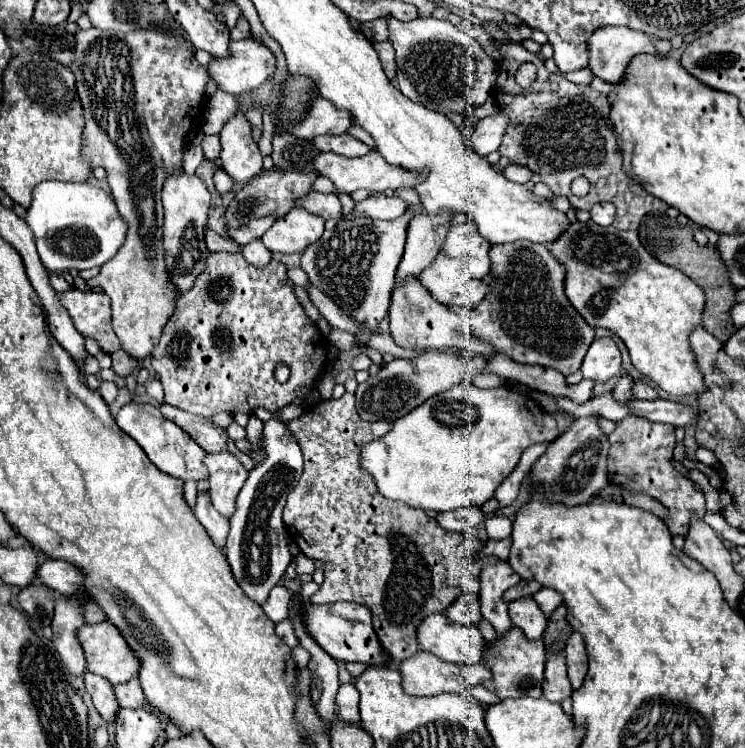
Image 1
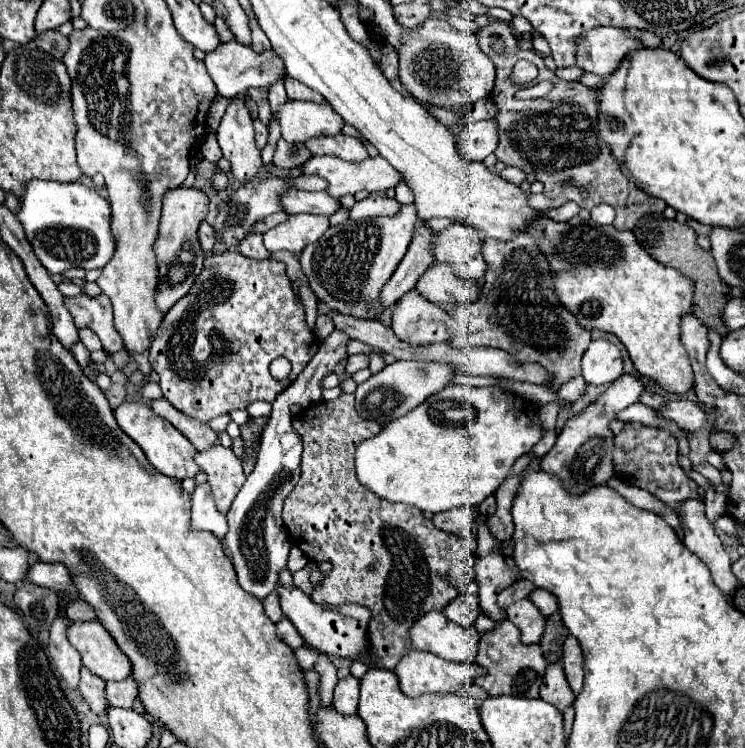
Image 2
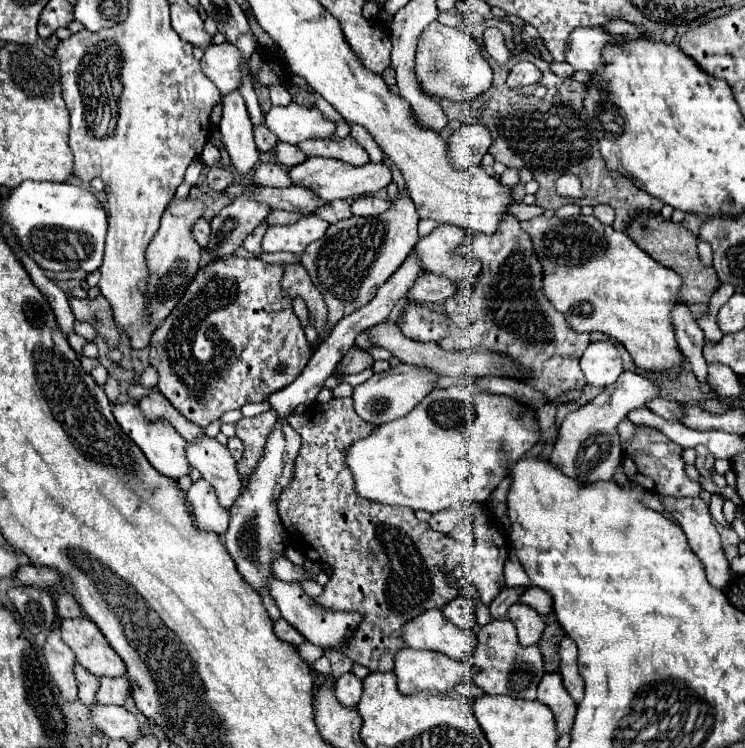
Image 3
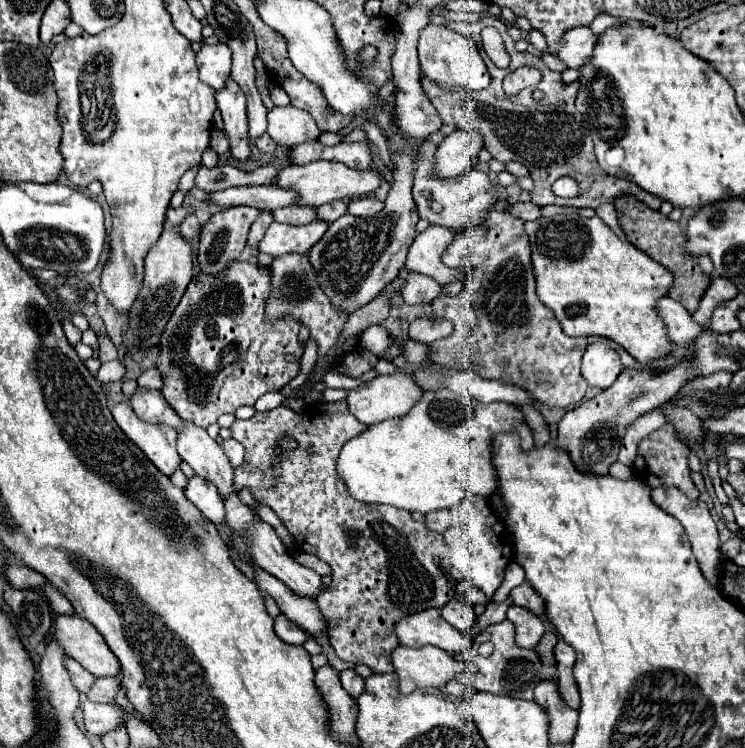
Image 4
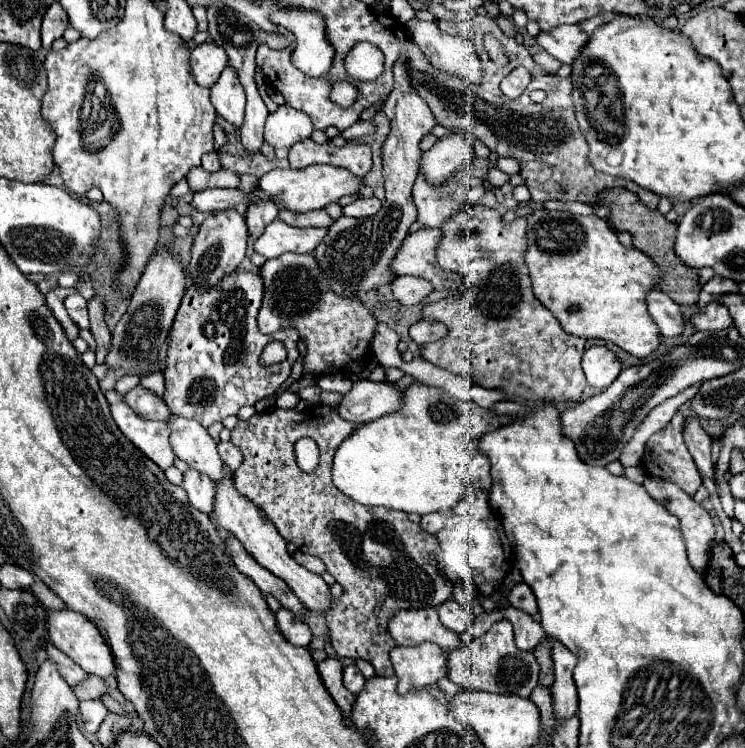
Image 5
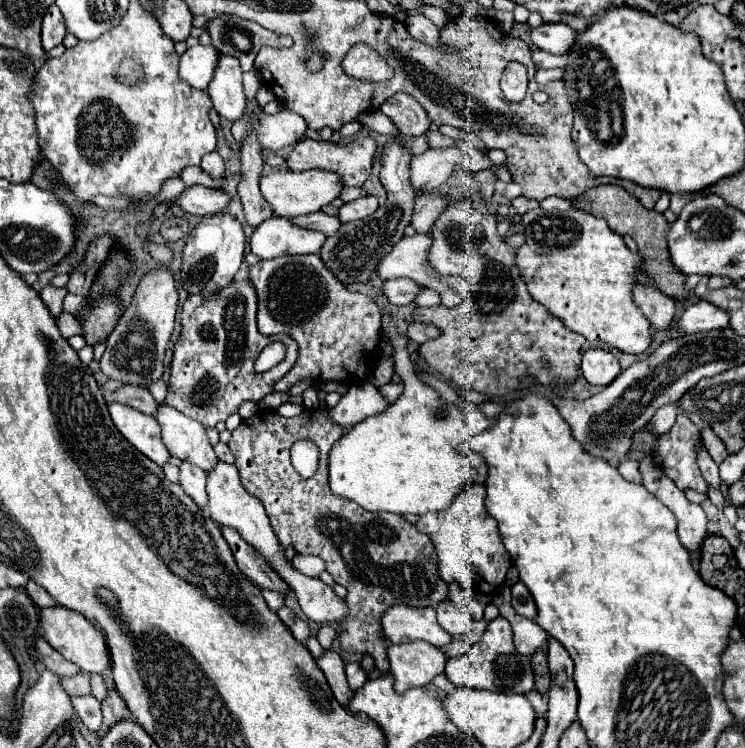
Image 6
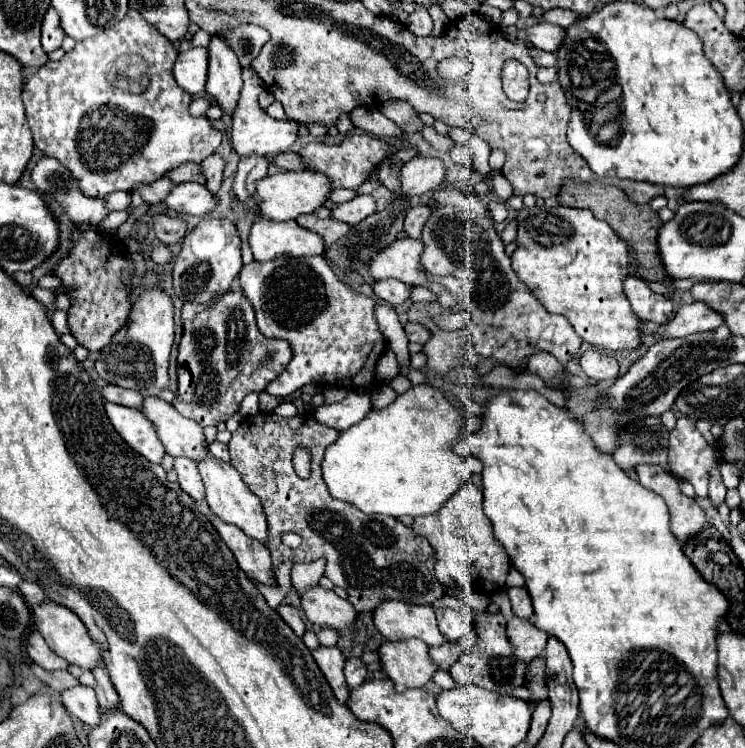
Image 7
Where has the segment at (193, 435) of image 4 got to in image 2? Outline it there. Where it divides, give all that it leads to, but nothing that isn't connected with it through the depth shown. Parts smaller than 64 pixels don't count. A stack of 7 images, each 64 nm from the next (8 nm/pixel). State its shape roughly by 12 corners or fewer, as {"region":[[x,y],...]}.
{"region":[[216,446],[196,456],[226,514],[246,474],[230,448]]}

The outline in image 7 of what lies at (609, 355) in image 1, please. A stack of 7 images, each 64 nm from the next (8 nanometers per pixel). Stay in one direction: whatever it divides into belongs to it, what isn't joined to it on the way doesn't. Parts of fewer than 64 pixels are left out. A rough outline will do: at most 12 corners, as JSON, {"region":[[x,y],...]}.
{"region":[[602,350],[580,356],[584,374],[596,382],[616,380],[618,360]]}

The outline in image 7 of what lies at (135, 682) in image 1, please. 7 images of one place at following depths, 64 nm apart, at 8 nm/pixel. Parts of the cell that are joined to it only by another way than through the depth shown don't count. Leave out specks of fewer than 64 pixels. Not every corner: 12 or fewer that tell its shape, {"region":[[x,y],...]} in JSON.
{"region":[[38,664],[32,672],[58,692],[80,686],[70,672],[48,672]]}

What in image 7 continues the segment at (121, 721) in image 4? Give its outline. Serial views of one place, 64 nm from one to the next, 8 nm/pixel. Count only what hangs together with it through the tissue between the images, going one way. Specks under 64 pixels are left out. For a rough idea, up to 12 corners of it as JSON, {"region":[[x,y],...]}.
{"region":[[92,688],[64,690],[62,700],[72,716],[86,726],[100,724]]}

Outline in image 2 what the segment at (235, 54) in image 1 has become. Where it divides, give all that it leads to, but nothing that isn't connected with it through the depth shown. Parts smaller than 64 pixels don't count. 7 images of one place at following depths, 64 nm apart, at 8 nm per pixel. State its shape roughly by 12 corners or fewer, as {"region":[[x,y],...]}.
{"region":[[236,40],[206,54],[226,98],[272,86],[284,72],[274,50]]}

